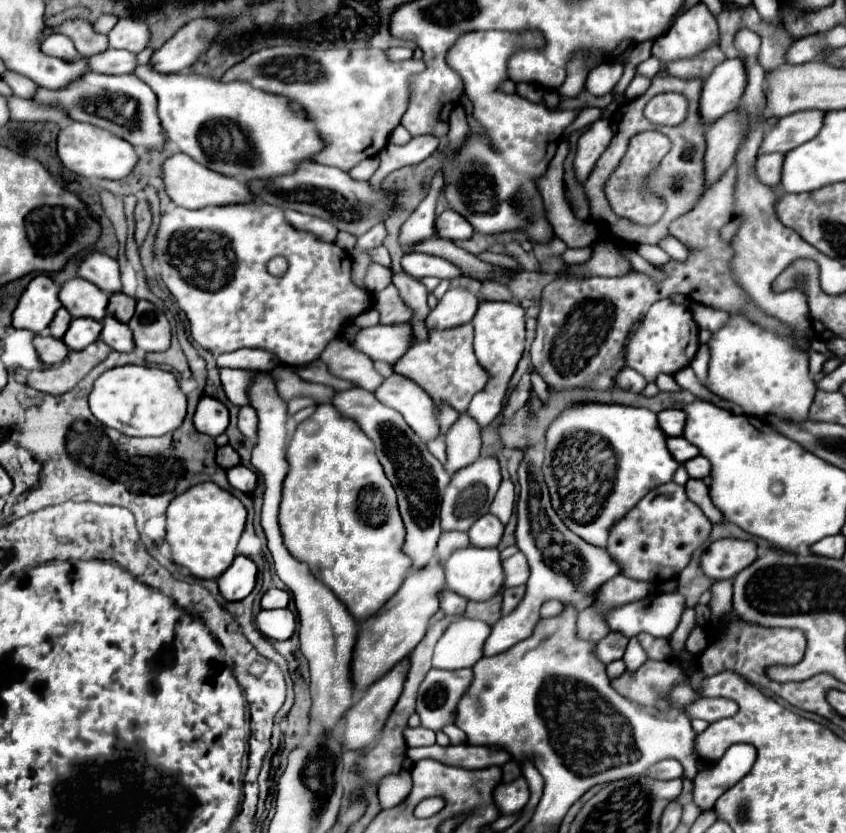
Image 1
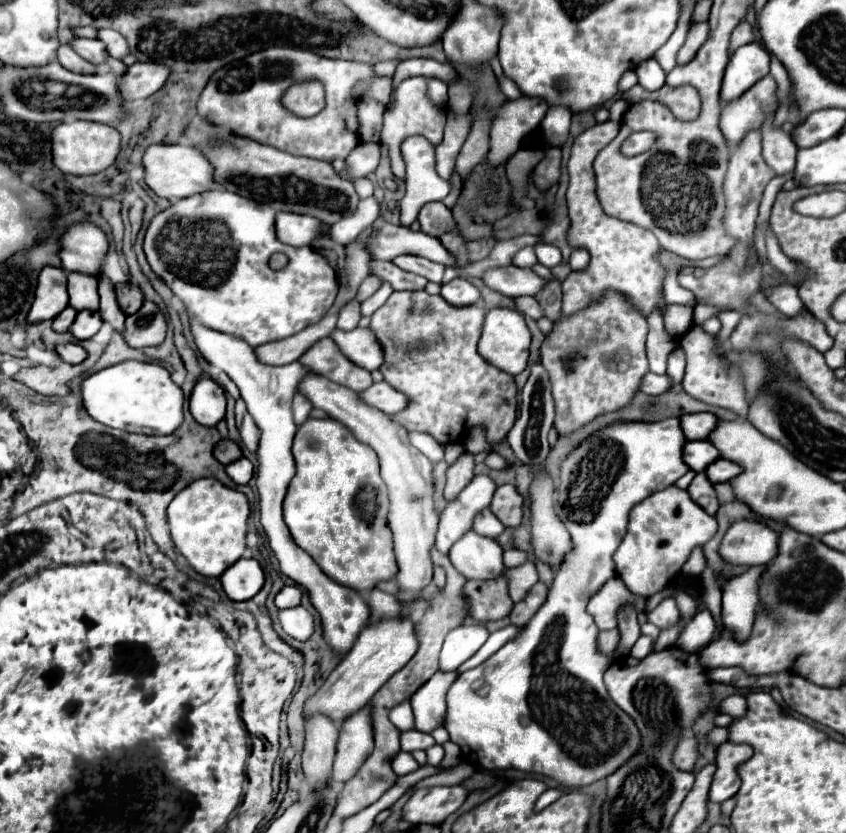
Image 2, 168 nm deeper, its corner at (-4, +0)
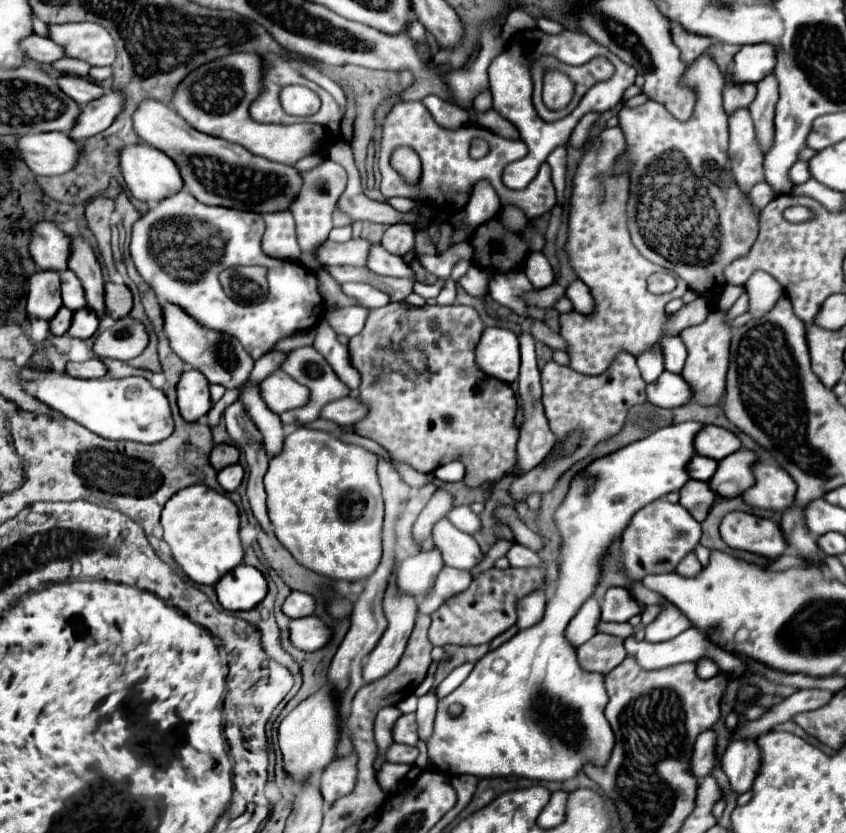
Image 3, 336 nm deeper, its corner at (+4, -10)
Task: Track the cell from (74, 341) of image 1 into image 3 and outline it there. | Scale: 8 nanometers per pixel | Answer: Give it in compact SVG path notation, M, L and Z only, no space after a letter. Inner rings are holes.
M80 308L80 312L74 312L72 326L68 330L74 338L90 338L98 330L98 316L92 312L92 308Z

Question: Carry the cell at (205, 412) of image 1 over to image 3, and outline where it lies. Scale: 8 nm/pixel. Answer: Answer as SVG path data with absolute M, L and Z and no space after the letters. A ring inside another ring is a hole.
M188 370L180 376L176 384L178 408L184 420L196 422L210 410L210 392L208 380L198 370Z

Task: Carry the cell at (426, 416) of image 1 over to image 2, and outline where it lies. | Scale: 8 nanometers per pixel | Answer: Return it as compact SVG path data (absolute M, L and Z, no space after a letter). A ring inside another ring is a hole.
M386 382L372 384L368 390L360 392L360 398L366 404L370 404L370 406L386 412L386 414L398 414L400 410L404 410L404 406L408 406L406 394L400 394L398 390L394 390Z

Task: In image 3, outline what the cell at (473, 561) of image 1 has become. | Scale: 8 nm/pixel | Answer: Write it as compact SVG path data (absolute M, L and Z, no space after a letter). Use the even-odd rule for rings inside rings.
M448 518L438 520L434 524L432 540L434 540L434 546L440 550L446 566L470 570L482 560L482 552L476 540L470 534L460 532L454 524L450 524Z

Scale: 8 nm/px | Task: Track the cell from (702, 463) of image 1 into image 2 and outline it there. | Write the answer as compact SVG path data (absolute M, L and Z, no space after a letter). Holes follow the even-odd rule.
M720 458L720 460L714 462L712 466L708 466L704 472L706 472L708 480L710 480L712 484L716 484L716 482L728 482L728 480L732 480L734 476L738 476L738 474L740 474L740 466L734 464L734 462L730 462L730 460Z

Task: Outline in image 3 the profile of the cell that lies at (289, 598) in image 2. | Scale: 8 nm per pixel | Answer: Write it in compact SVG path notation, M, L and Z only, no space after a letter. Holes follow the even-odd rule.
M292 592L284 606L282 606L282 612L290 618L304 618L304 616L310 616L316 608L316 600L314 596L306 594L306 592Z

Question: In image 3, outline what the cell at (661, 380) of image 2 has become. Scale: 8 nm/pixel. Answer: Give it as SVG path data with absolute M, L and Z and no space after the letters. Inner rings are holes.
M662 372L662 376L648 384L646 388L648 402L660 406L660 408L678 408L688 402L692 402L692 388L690 384L680 376L672 372Z

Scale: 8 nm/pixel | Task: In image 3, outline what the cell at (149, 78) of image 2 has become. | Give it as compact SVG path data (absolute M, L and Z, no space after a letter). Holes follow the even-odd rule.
M108 92L102 98L86 104L82 108L80 116L76 118L76 124L72 126L68 136L72 136L72 140L80 142L80 140L100 134L120 114L122 102L124 102L124 96L120 92Z

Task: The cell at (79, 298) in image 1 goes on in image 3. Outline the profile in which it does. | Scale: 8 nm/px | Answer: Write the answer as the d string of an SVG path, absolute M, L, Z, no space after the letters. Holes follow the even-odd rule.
M64 270L64 272L60 272L60 278L62 278L62 300L64 300L64 306L68 306L74 312L84 308L86 306L84 288L82 288L78 276L72 270Z

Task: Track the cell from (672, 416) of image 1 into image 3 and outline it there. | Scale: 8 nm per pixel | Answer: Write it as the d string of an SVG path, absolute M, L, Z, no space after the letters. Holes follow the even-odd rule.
M706 426L702 432L698 432L694 446L700 448L700 450L696 450L700 456L722 460L722 458L730 456L732 452L738 452L742 444L740 444L738 436L732 434L730 430L720 428L720 426Z

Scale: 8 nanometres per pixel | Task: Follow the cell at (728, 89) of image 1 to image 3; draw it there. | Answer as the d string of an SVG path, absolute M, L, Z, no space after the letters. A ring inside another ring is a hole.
M772 44L742 46L732 62L732 76L736 82L758 82L772 74L776 66L776 48Z

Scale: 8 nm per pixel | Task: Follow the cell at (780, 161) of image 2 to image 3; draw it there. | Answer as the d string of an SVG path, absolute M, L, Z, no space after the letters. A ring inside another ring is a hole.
M766 76L764 80L756 82L756 88L758 94L754 102L748 106L748 110L752 114L762 152L768 152L774 138L774 110L778 102L778 80L776 76Z

